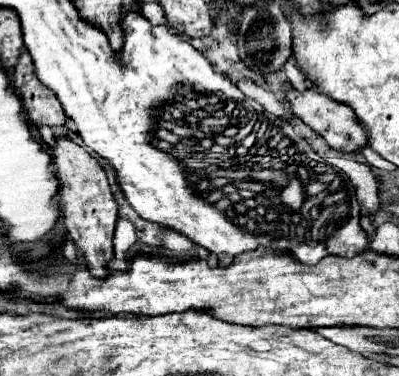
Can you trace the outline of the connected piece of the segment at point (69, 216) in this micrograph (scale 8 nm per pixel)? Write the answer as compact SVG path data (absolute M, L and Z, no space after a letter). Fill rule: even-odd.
M69 136L55 138L55 144L47 146L57 168L59 180L59 204L65 220L65 228L75 246L83 252L89 270L103 270L113 258L113 230L117 222L117 202L109 190L105 170L99 162Z

